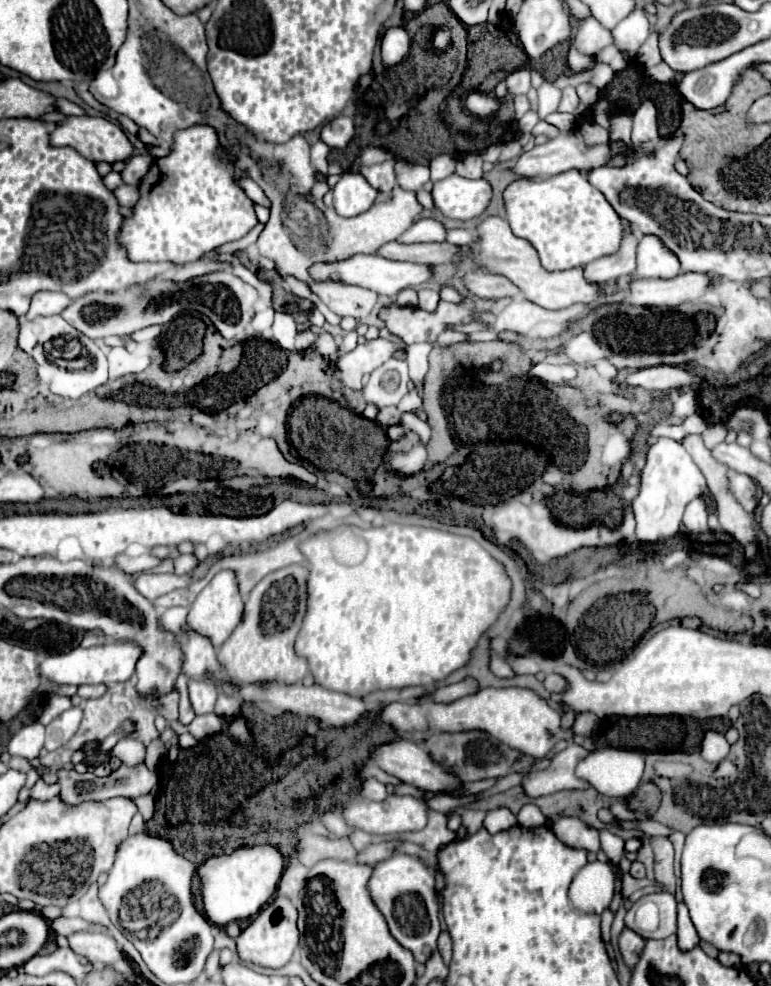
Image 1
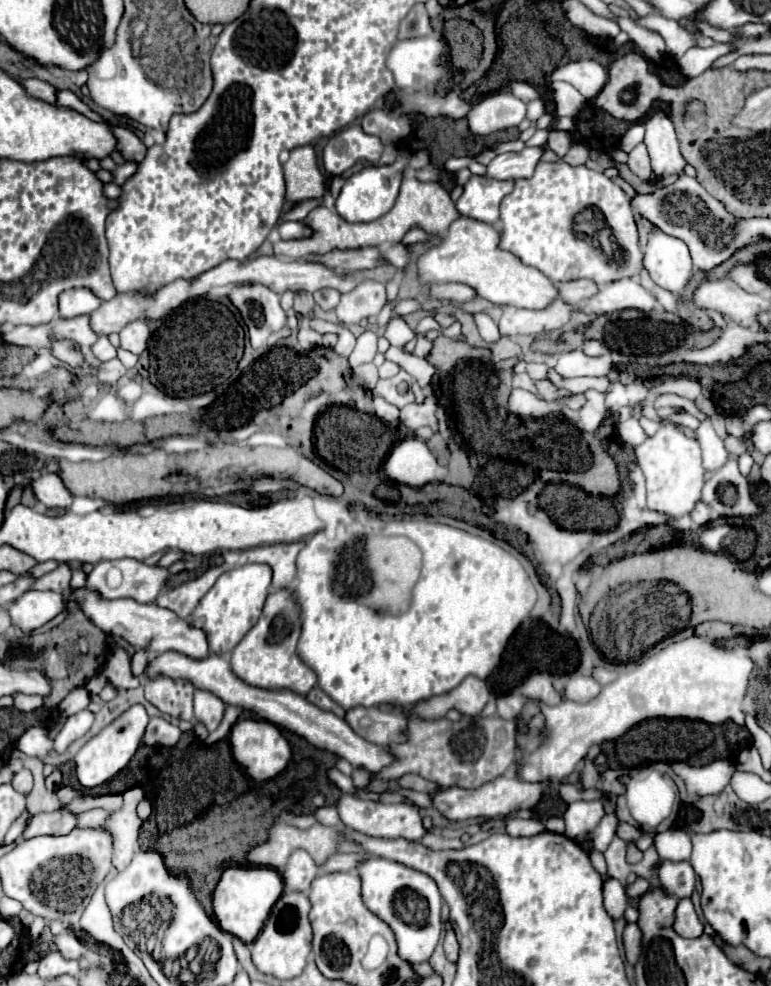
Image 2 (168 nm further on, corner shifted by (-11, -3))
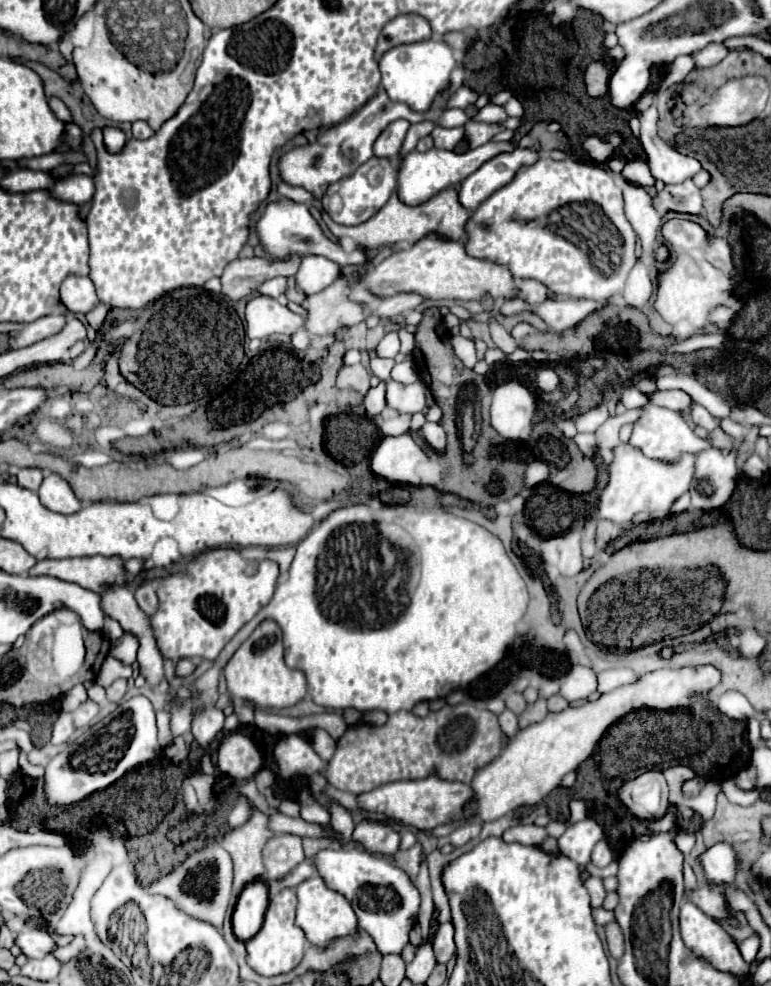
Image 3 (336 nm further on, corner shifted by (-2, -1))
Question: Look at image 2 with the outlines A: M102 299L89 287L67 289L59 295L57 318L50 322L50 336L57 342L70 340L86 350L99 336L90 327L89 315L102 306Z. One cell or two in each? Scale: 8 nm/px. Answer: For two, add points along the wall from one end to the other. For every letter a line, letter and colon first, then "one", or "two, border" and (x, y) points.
A: two, border (58, 316), (64, 318), (81, 314), (88, 316)

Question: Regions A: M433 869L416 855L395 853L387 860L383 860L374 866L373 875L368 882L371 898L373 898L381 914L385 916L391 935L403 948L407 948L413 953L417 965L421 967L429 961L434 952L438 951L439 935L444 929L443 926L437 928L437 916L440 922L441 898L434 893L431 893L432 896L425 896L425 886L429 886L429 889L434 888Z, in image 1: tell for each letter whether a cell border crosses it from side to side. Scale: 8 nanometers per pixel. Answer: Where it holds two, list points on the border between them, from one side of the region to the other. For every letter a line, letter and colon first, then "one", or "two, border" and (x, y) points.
A: one

